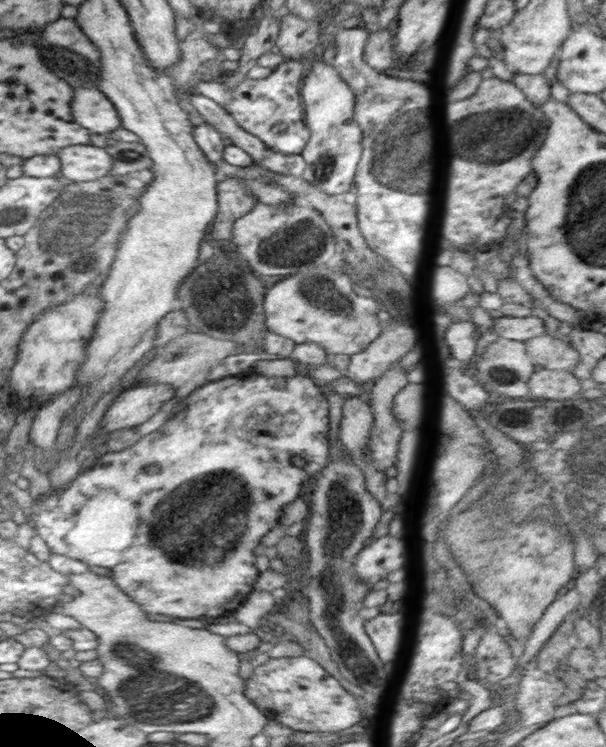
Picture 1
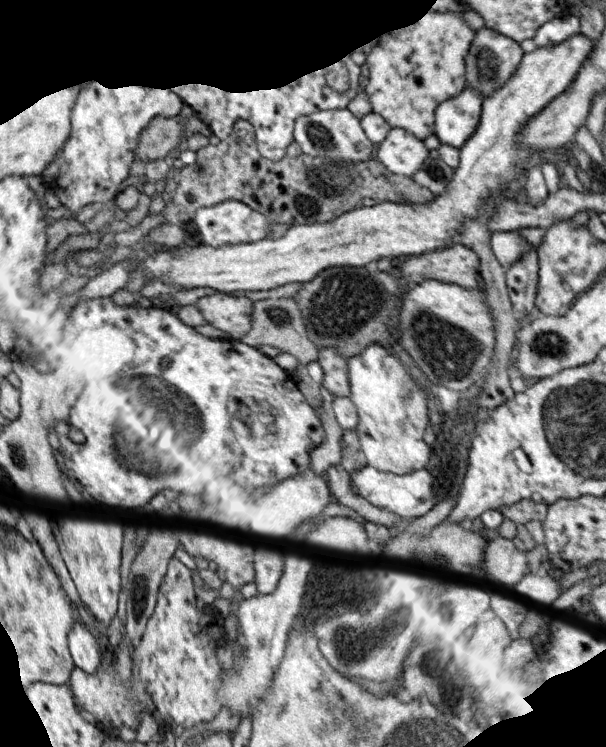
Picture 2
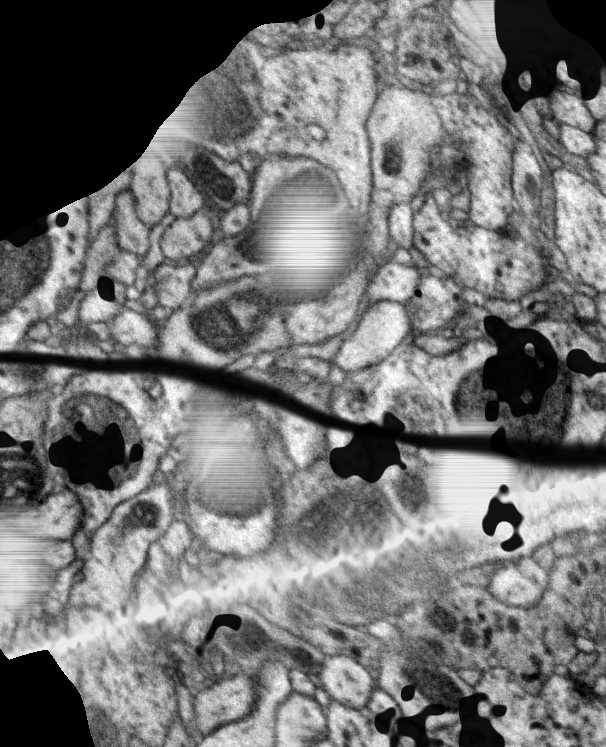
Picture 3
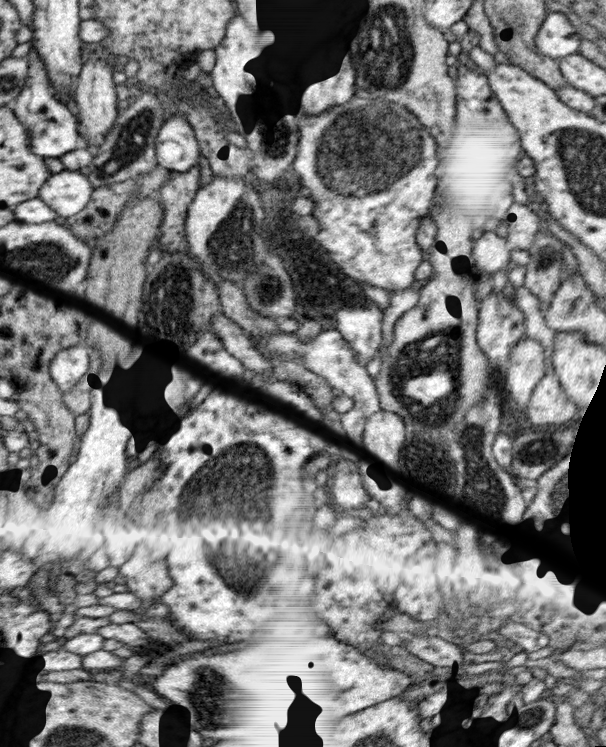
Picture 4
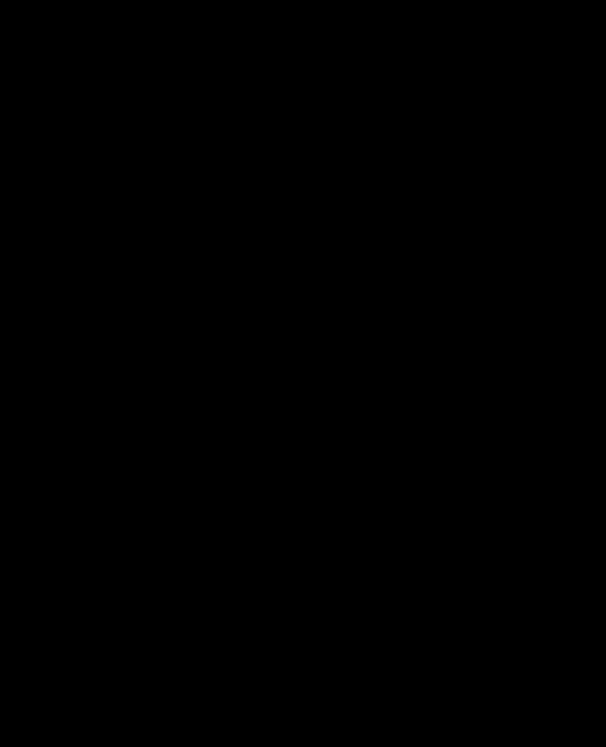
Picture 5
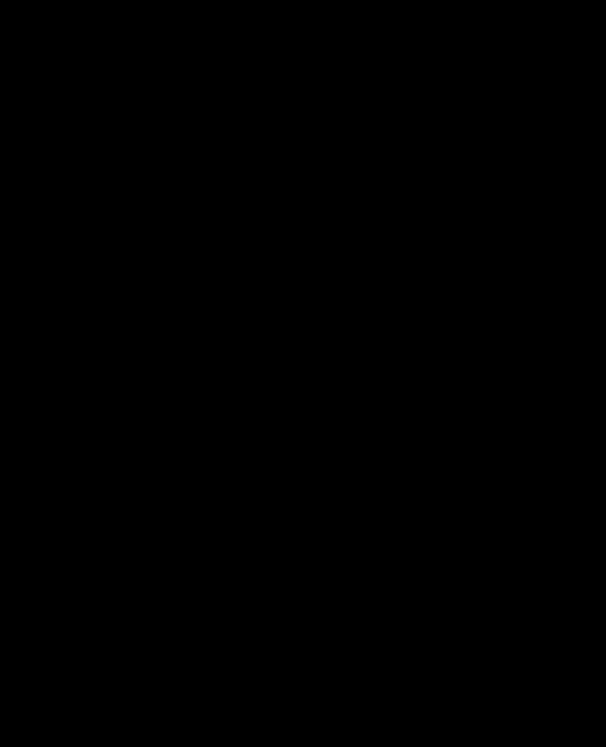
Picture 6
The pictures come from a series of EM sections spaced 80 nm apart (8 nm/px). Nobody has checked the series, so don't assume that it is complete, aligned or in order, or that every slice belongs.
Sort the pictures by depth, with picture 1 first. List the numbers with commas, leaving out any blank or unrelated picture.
1, 2, 3, 4

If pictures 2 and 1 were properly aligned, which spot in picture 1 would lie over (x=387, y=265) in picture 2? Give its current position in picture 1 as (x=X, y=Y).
(x=208, y=241)

